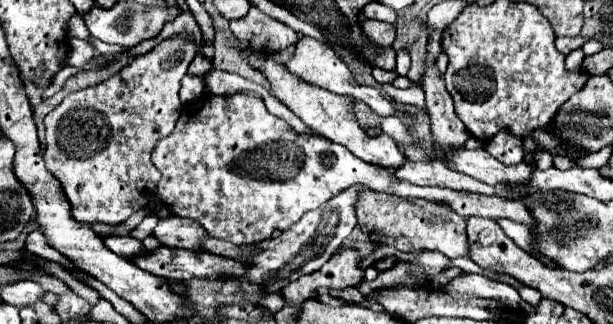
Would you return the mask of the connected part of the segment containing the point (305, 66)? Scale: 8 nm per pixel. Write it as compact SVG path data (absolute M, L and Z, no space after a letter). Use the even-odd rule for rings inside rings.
M300 37L298 43L296 43L296 51L294 51L292 59L290 59L286 65L288 65L290 73L298 75L302 81L314 83L314 85L318 85L318 87L322 87L322 89L328 89L328 91L332 91L332 93L338 93L338 95L348 95L348 97L352 97L352 99L356 99L356 101L364 101L364 103L370 105L370 109L372 109L374 113L378 113L378 115L398 115L400 119L408 119L408 115L406 115L404 111L394 111L394 105L392 105L388 99L384 99L384 95L382 95L378 89L358 85L358 83L354 81L350 69L346 67L346 63L340 59L340 55L338 55L334 49L330 49L328 45L324 45L324 43L316 41L316 39Z

